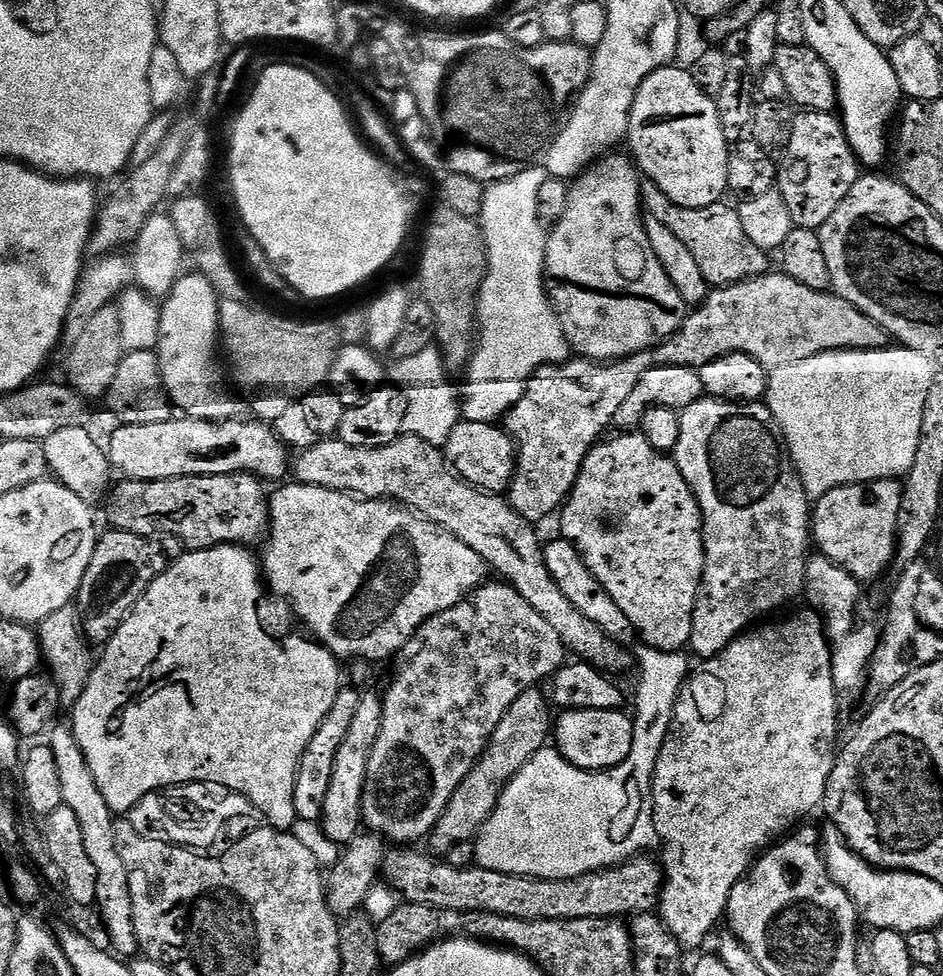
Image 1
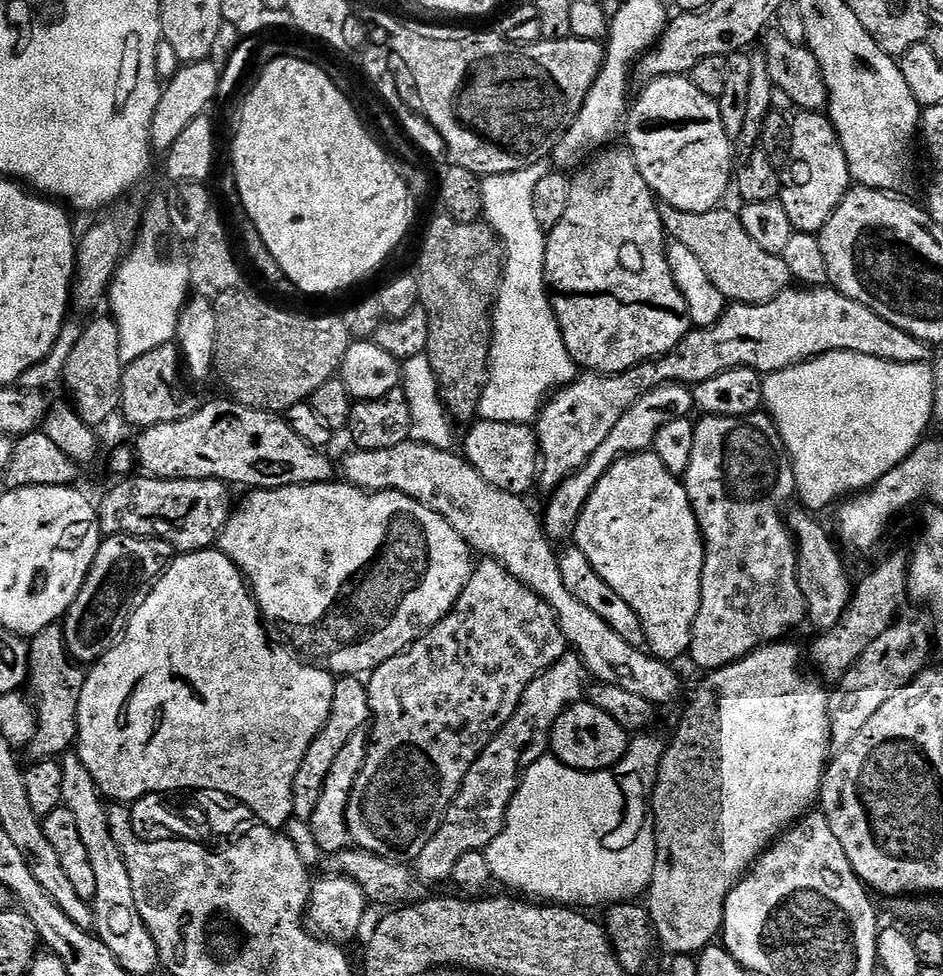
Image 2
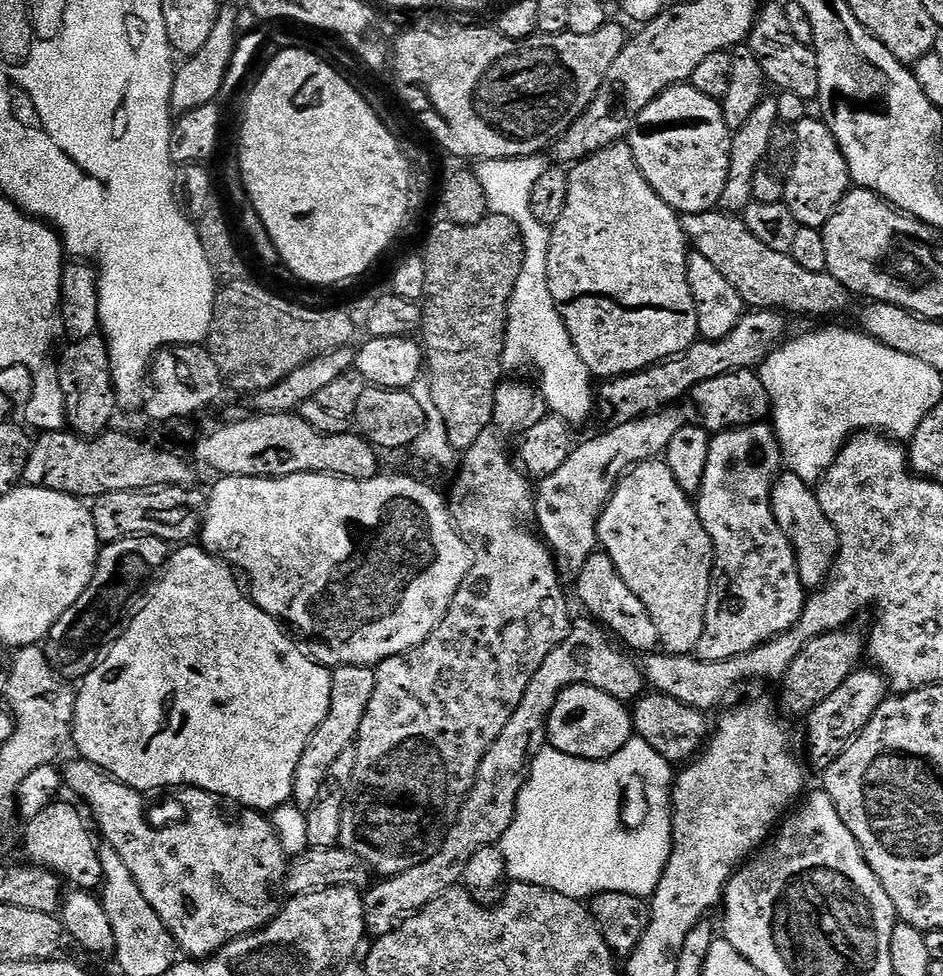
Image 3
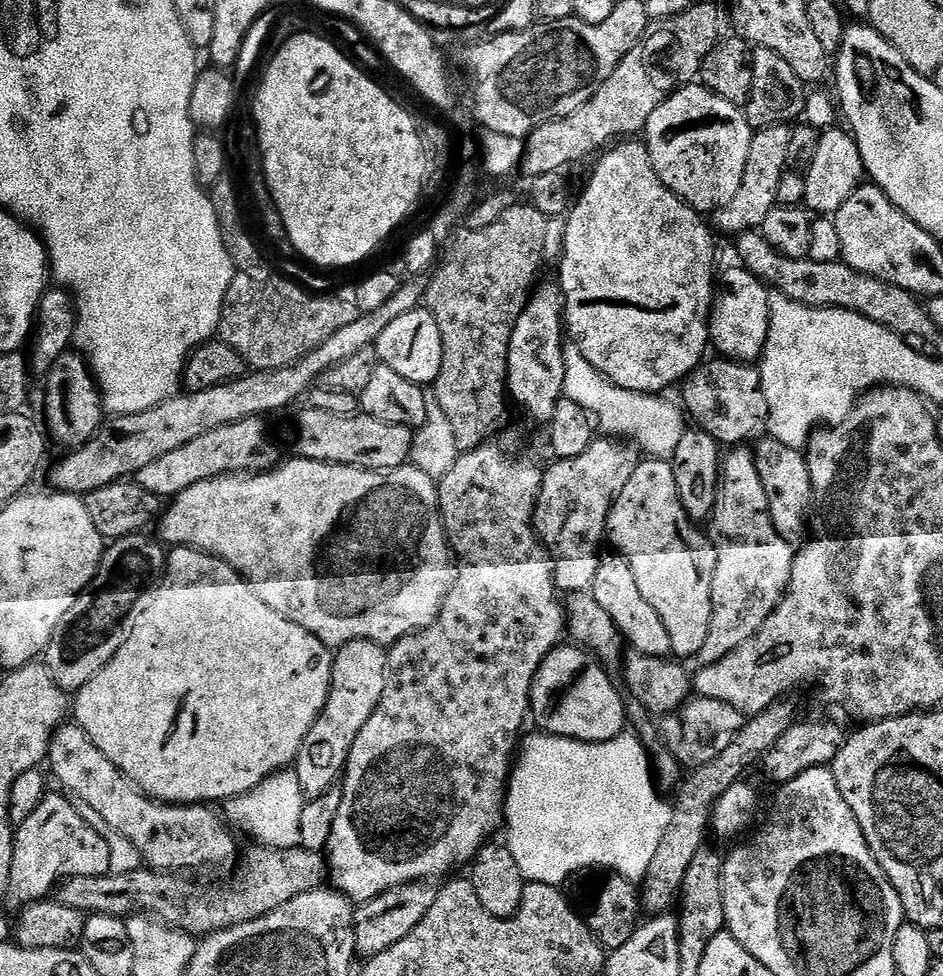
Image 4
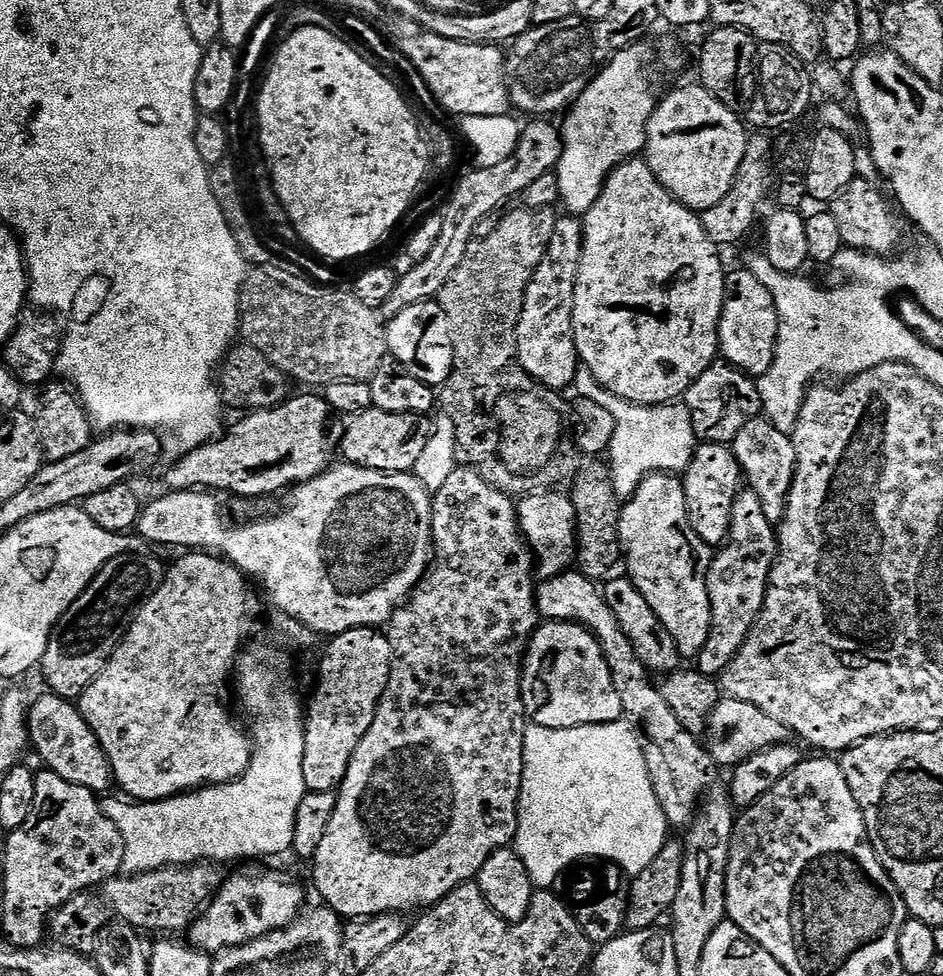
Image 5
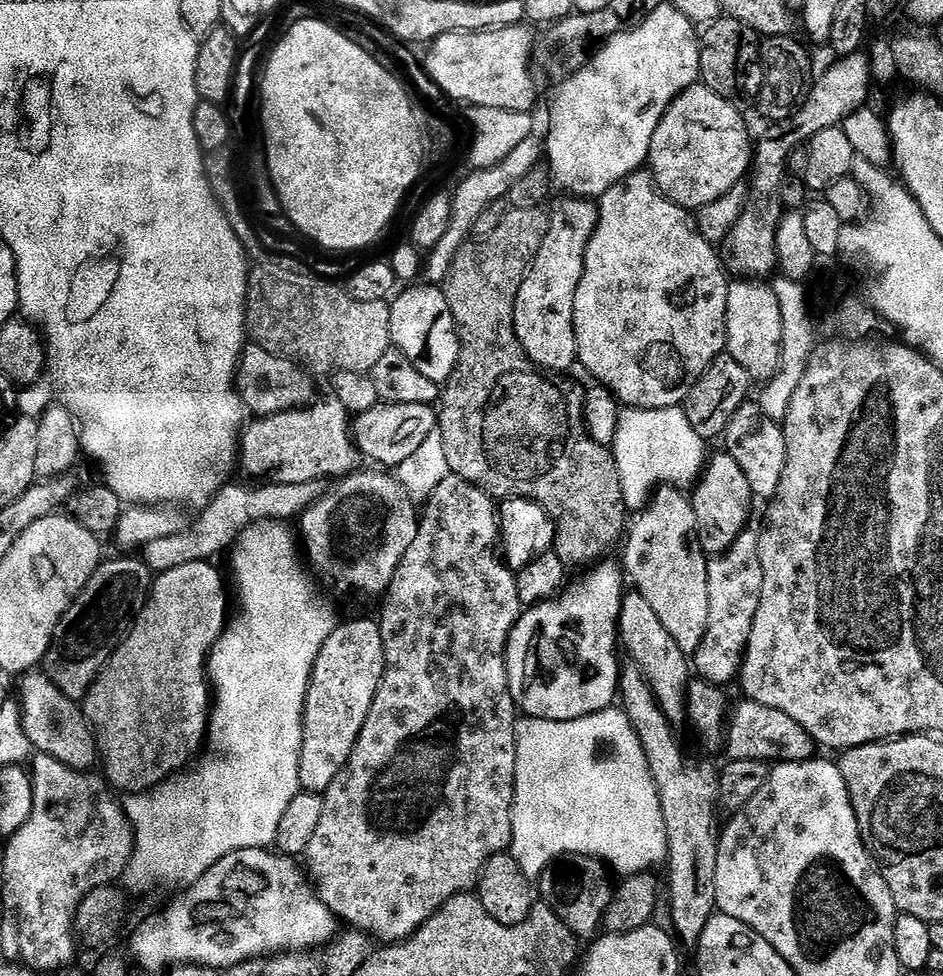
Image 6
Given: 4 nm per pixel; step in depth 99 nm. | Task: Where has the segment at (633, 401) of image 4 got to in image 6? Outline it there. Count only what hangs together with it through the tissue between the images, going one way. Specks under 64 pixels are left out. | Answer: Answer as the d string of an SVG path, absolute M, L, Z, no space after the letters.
M680 406L623 411L616 440L610 447L616 458L624 506L628 510L643 509L661 486L685 486L699 481L706 467L706 441L696 433L694 426L690 426Z

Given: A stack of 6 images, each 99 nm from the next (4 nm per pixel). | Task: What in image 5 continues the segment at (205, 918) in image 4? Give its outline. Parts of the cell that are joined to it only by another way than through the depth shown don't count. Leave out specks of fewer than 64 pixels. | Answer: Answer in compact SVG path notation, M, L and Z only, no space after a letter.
M208 862L160 868L158 871L126 874L107 880L102 886L102 898L117 921L130 927L160 934L183 933L192 927L196 917L223 883L221 869Z

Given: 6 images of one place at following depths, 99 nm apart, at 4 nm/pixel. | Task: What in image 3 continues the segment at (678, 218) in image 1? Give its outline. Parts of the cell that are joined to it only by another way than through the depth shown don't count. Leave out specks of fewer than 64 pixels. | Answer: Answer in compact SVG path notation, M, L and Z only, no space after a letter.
M713 210L687 214L682 223L689 245L738 290L749 309L775 310L781 314L793 312L796 316L832 316L846 311L854 301L853 293L827 270L807 269L791 254L770 250L770 246L758 242L739 215Z

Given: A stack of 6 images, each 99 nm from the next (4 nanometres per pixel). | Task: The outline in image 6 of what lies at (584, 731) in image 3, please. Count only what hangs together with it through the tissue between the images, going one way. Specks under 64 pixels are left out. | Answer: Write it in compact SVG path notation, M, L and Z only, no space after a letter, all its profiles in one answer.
M597 563L583 573L585 576L581 580L574 581L572 585L569 583L555 598L521 611L519 622L512 627L508 636L508 689L524 716L577 720L613 707L622 675L616 648L618 652L620 607L626 595L626 576L619 563L608 563Z

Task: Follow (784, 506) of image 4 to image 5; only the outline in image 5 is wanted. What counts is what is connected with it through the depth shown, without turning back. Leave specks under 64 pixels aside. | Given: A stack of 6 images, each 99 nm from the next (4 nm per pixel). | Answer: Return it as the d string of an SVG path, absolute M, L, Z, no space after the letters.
M757 418L746 422L742 430L738 430L730 447L736 455L736 461L740 463L747 487L754 494L758 494L766 518L773 522L783 520L788 506L790 486L796 473L796 451L791 435L775 428L771 419Z

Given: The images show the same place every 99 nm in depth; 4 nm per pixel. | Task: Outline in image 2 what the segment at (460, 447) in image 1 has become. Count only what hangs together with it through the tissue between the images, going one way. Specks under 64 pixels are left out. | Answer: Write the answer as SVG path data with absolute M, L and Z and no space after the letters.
M480 420L473 423L464 436L462 455L468 464L482 476L490 486L503 492L524 496L537 483L540 466L540 444L536 433L526 424L507 424Z

